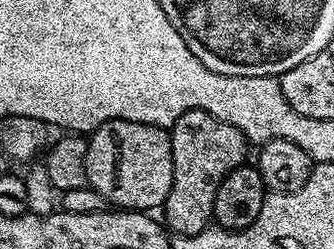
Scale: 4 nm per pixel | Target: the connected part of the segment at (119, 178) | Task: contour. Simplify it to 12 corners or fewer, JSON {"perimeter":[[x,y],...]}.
{"perimeter":[[111,120],[87,137],[86,178],[120,210],[163,209],[169,129]]}

